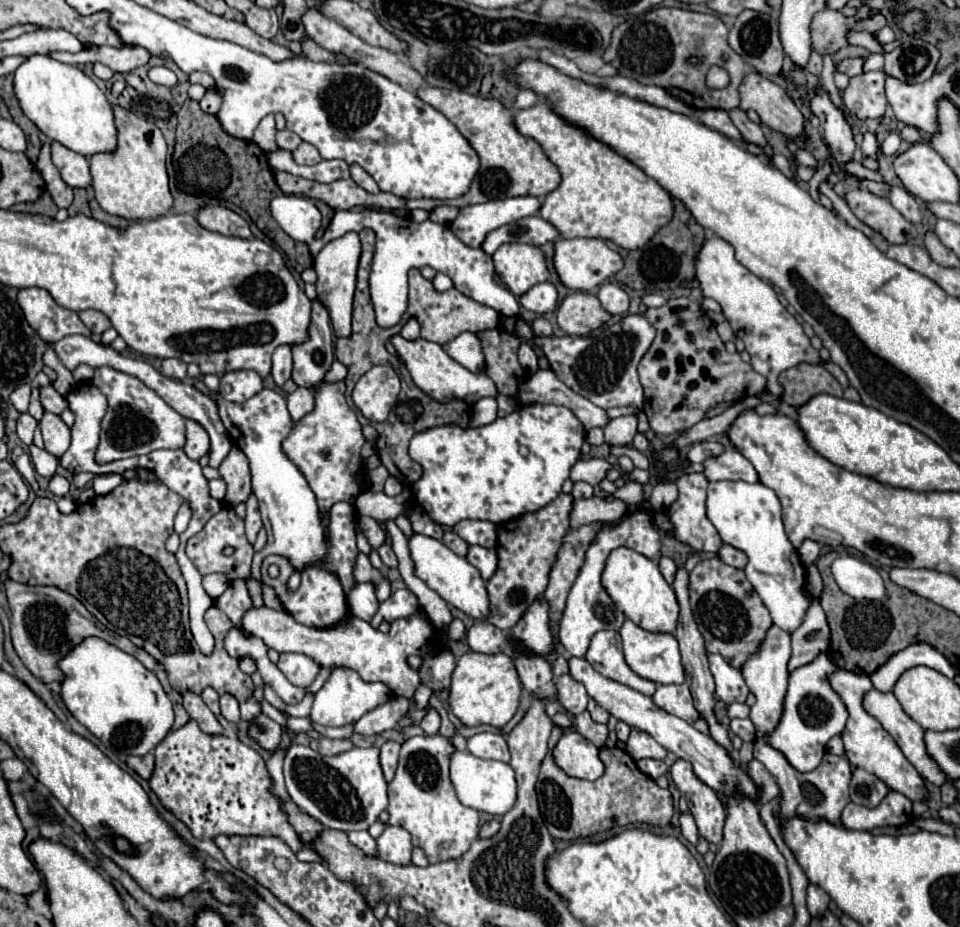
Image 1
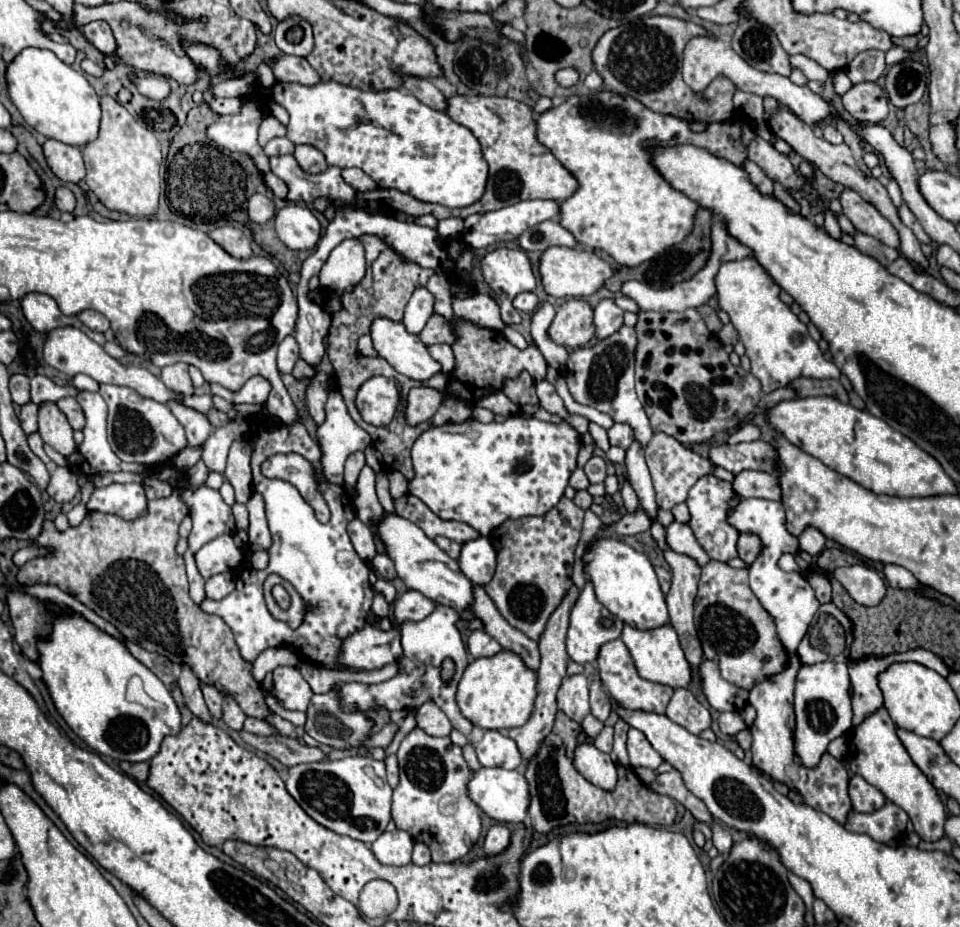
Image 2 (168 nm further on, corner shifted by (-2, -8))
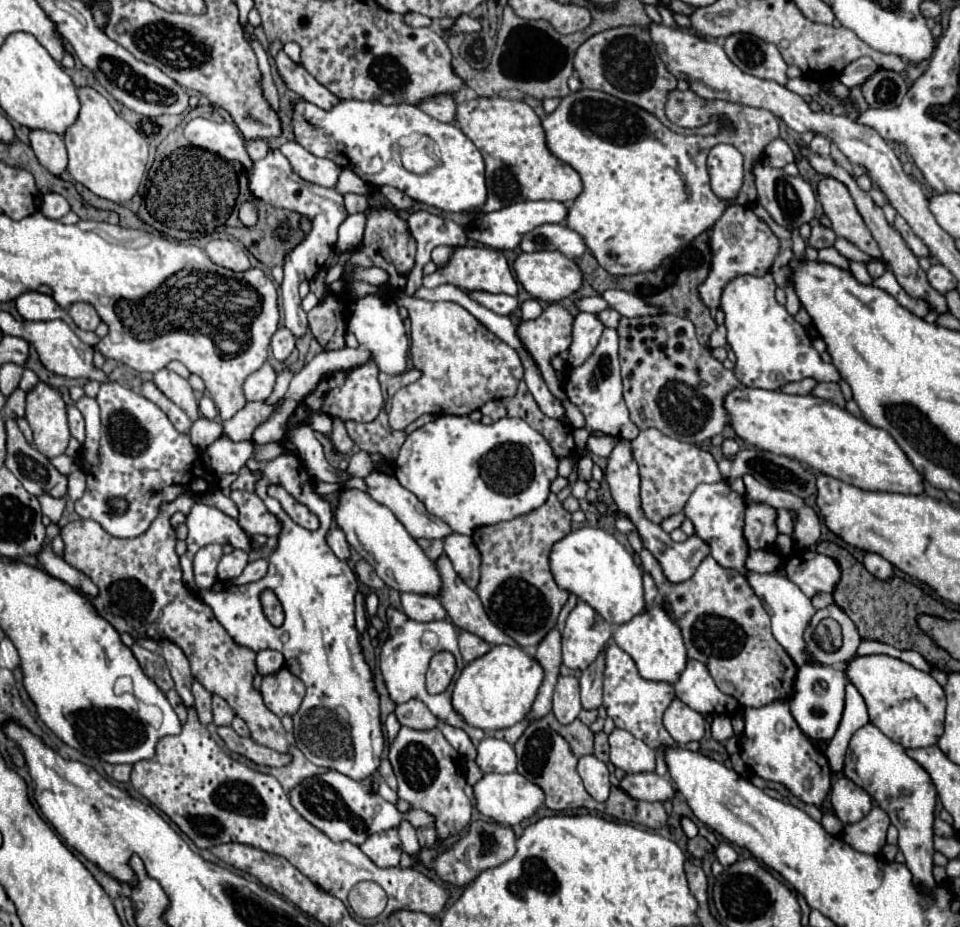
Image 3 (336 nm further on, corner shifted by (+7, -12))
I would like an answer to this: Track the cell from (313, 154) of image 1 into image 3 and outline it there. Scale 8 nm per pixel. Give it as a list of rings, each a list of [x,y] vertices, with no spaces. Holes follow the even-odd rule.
[[[287,142],[281,146],[281,152],[287,156],[287,160],[291,162],[291,168],[307,182],[325,186],[325,188],[333,188],[339,180],[339,172],[341,168],[329,160],[329,158],[319,158],[311,152],[307,152],[303,146],[299,146],[297,142]]]

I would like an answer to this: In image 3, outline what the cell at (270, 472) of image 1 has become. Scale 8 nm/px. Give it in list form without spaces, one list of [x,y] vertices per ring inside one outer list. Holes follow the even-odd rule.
[[[283,454],[271,462],[249,460],[247,468],[263,472],[255,494],[283,524],[279,546],[269,558],[269,572],[265,578],[245,586],[225,586],[219,592],[201,590],[199,596],[213,608],[215,618],[237,644],[255,652],[265,648],[283,652],[287,670],[299,676],[307,686],[303,704],[293,716],[295,746],[305,754],[305,758],[315,766],[337,770],[353,780],[369,778],[371,790],[377,794],[379,784],[373,780],[373,774],[379,770],[381,752],[385,748],[379,718],[379,694],[375,690],[373,672],[365,662],[359,644],[359,632],[355,630],[357,576],[325,542],[325,534],[333,522],[331,506],[315,492],[311,476],[295,454]],[[275,484],[281,484],[297,502],[303,502],[319,518],[317,530],[305,530],[287,516],[281,504],[267,494],[267,486]],[[263,590],[273,590],[283,606],[285,622],[281,628],[275,628],[263,614],[259,600]]]

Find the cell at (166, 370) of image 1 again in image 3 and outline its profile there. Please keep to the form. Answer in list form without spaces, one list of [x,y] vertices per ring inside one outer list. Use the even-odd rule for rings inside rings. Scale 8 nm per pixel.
[[[163,368],[153,374],[153,382],[169,400],[173,400],[181,410],[185,410],[185,414],[191,420],[199,418],[199,408],[197,408],[197,402],[193,396],[193,388],[189,386],[189,382],[185,378]]]

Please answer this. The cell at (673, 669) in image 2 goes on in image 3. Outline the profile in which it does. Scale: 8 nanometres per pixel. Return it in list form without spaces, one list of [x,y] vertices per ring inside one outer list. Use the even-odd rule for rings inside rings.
[[[657,602],[655,606],[647,606],[643,610],[643,614],[637,614],[627,624],[621,624],[615,630],[613,640],[621,650],[625,650],[635,660],[639,674],[645,680],[673,684],[681,676],[681,672],[685,670],[687,652],[685,652],[685,644],[683,644],[679,624],[673,620],[671,612],[663,608],[661,602]]]

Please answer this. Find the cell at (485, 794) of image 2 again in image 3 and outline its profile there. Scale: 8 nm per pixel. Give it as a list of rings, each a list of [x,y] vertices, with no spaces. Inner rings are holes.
[[[511,772],[511,774],[485,774],[475,786],[475,800],[477,800],[477,808],[481,814],[485,814],[487,818],[493,818],[499,824],[505,826],[515,826],[521,820],[529,818],[531,814],[535,814],[543,802],[545,802],[545,794],[543,790],[539,790],[539,786],[535,786],[533,782],[529,782],[527,778],[523,778],[519,772]]]

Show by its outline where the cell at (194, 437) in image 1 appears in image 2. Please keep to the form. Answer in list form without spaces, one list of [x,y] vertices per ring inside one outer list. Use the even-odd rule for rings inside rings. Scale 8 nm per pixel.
[[[168,402],[168,408],[178,418],[178,422],[184,426],[188,446],[190,448],[200,448],[208,440],[208,436],[212,432],[212,424],[208,422],[208,418],[204,414],[192,410],[192,408],[182,406],[180,402]]]

